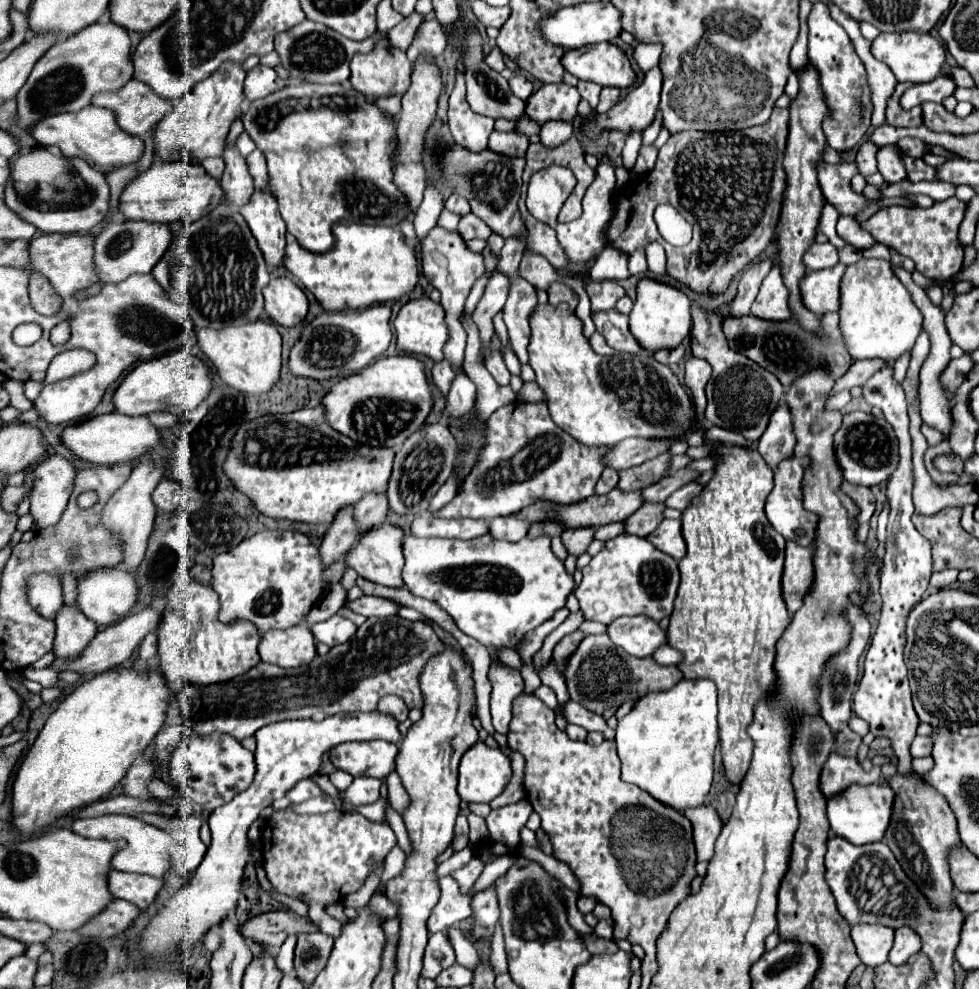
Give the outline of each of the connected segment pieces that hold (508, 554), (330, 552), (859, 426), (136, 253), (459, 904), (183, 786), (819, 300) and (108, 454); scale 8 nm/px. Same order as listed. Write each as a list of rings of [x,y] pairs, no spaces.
[[[492,534],[478,536],[472,540],[446,540],[446,538],[416,538],[406,536],[402,580],[414,596],[436,602],[446,610],[456,626],[482,642],[486,648],[508,646],[514,648],[526,632],[538,628],[542,622],[550,620],[560,608],[566,606],[568,596],[574,592],[574,576],[566,572],[564,562],[552,552],[550,536],[522,538],[518,542],[496,540]]]
[[[349,506],[337,512],[334,522],[324,534],[324,540],[320,546],[324,564],[342,560],[344,552],[348,552],[352,544],[356,544],[356,538],[358,538],[358,524],[354,520],[353,507]]]
[[[860,410],[844,414],[842,426],[834,434],[834,452],[844,480],[860,486],[876,486],[888,480],[898,464],[898,444],[892,426],[888,426],[884,418],[874,418]]]
[[[108,222],[94,244],[94,264],[100,272],[102,282],[120,282],[130,274],[148,274],[170,244],[170,228],[168,224],[158,222]]]
[[[452,876],[440,878],[440,900],[432,910],[432,916],[428,918],[428,932],[440,932],[444,928],[456,926],[458,922],[466,920],[470,912],[470,898],[460,894],[458,884],[452,880]]]
[[[188,736],[180,742],[170,760],[170,776],[178,780],[182,794],[210,812],[222,804],[228,804],[236,794],[248,788],[254,772],[256,764],[252,760],[252,752],[242,748],[240,742],[230,736]]]
[[[836,264],[834,268],[808,272],[800,280],[802,302],[810,312],[822,316],[824,312],[836,312],[838,310],[840,278],[842,278],[844,270],[846,270],[844,264]]]
[[[118,412],[92,416],[88,420],[70,424],[70,426],[64,428],[64,432],[60,436],[60,442],[76,458],[92,462],[92,464],[104,464],[104,466],[112,466],[112,464],[122,464],[122,462],[134,460],[134,458],[142,456],[148,448],[152,448],[158,440],[160,440],[158,430],[150,424],[150,420],[146,416],[130,418],[130,416],[118,414]]]

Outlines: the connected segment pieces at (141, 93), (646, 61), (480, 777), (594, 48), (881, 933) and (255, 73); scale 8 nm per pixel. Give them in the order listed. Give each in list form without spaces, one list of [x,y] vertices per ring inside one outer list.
[[[130,80],[116,92],[96,94],[92,104],[112,110],[116,114],[116,124],[124,132],[140,138],[152,130],[170,108],[168,100],[160,100],[160,96],[138,80]]]
[[[640,44],[634,50],[634,60],[642,72],[648,72],[650,68],[658,66],[662,46],[660,44]]]
[[[476,742],[460,760],[458,794],[464,802],[490,802],[512,778],[510,760],[500,748]]]
[[[592,44],[566,50],[560,62],[564,70],[578,80],[596,82],[602,86],[628,88],[636,80],[626,54],[614,44]]]
[[[856,924],[850,930],[850,938],[856,946],[856,954],[864,966],[876,968],[888,960],[888,952],[892,948],[894,930],[888,926],[872,926],[872,924]]]
[[[258,64],[254,66],[248,74],[246,74],[246,82],[244,82],[244,94],[246,94],[246,102],[258,100],[260,96],[268,96],[268,92],[274,92],[278,88],[276,84],[278,74],[274,72],[274,68]]]

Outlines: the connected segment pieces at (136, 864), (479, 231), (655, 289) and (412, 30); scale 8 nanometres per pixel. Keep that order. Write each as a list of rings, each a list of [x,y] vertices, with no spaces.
[[[106,814],[98,818],[80,818],[74,820],[72,830],[84,838],[100,838],[100,840],[126,840],[126,846],[120,848],[112,856],[112,868],[120,872],[138,872],[138,874],[150,874],[156,878],[162,878],[168,864],[170,864],[170,846],[174,844],[174,838],[168,836],[164,830],[150,826],[142,820],[122,816],[122,814]]]
[[[474,214],[464,216],[460,220],[460,224],[458,224],[458,230],[464,236],[464,240],[472,240],[472,238],[486,240],[492,234],[492,230],[488,228],[488,224],[484,220],[480,220],[478,216],[474,216]]]
[[[640,278],[636,282],[636,302],[630,312],[632,334],[648,352],[654,352],[656,348],[676,348],[692,326],[690,304],[692,300],[682,290],[654,278]]]
[[[412,12],[410,18],[406,18],[404,22],[400,22],[396,28],[392,28],[388,32],[388,42],[392,44],[392,48],[398,48],[402,52],[406,52],[414,40],[414,34],[416,34],[416,28],[418,24],[422,22],[422,16]]]

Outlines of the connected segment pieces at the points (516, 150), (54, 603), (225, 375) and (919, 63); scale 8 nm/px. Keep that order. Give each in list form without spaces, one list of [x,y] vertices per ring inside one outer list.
[[[492,132],[488,148],[496,154],[502,156],[516,156],[516,158],[524,158],[526,156],[526,148],[528,148],[528,138],[520,136],[518,132],[506,134],[506,132]]]
[[[52,574],[32,576],[30,588],[28,588],[28,600],[40,616],[54,620],[58,610],[64,606],[60,578]]]
[[[258,320],[256,324],[248,324],[244,328],[224,328],[220,332],[202,328],[196,330],[196,336],[200,350],[214,364],[220,380],[226,386],[238,392],[260,396],[268,394],[278,384],[282,370],[282,340],[272,324]]]
[[[894,32],[894,34],[878,34],[878,38],[872,42],[872,56],[880,62],[884,62],[896,76],[898,82],[930,82],[936,78],[944,66],[946,52],[944,46],[930,34],[918,34],[918,32]]]

